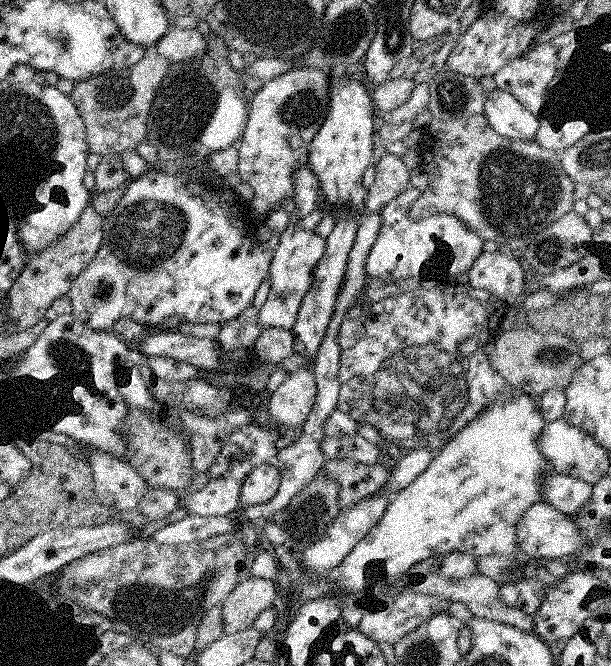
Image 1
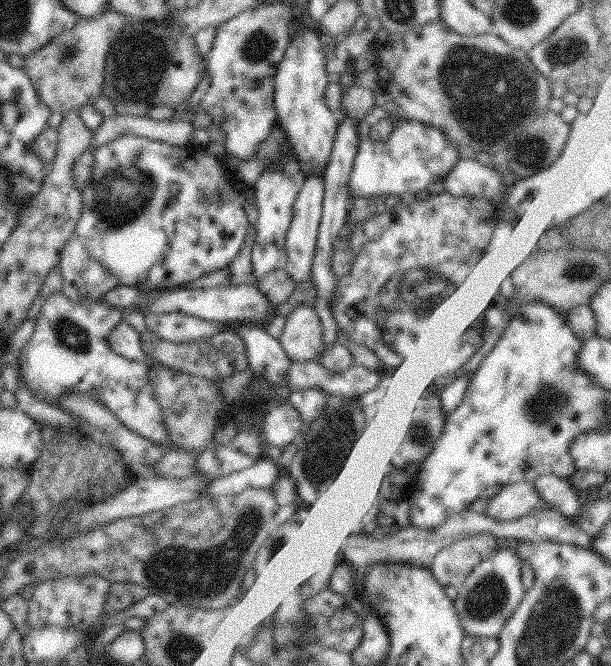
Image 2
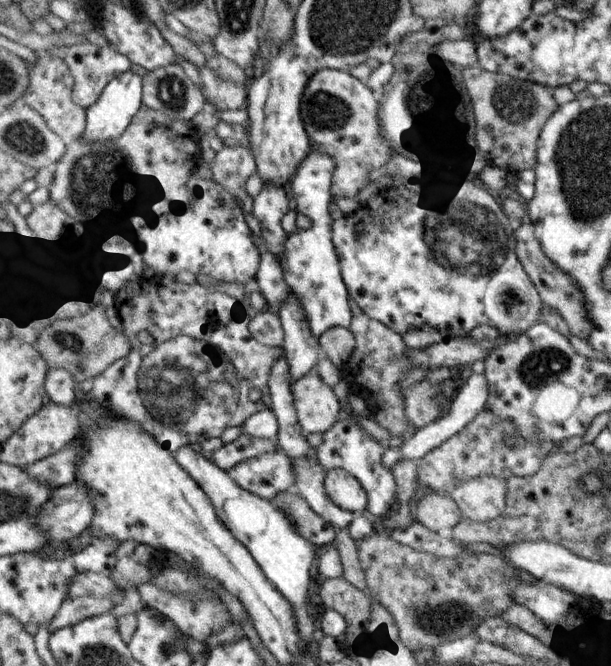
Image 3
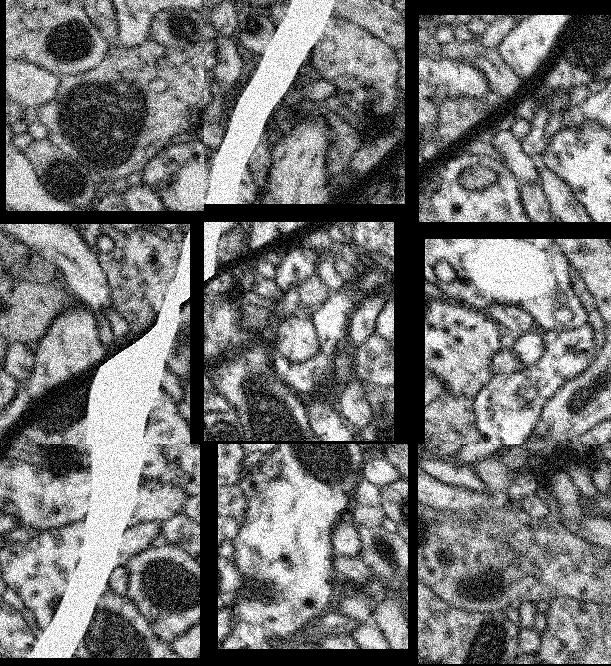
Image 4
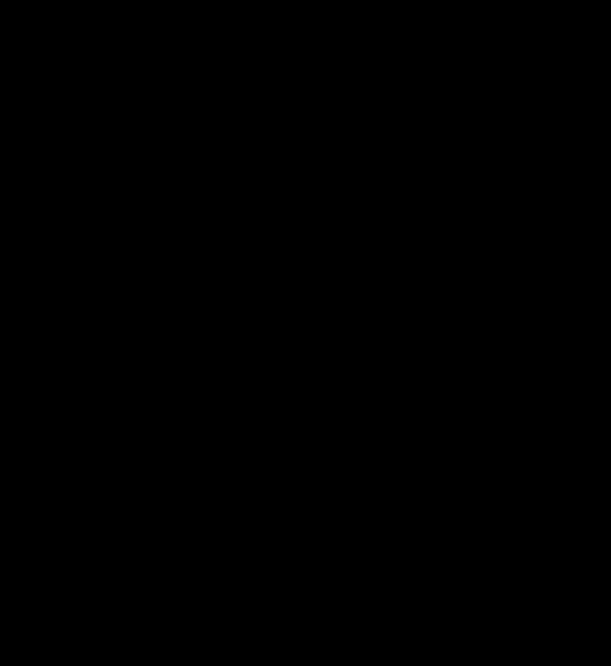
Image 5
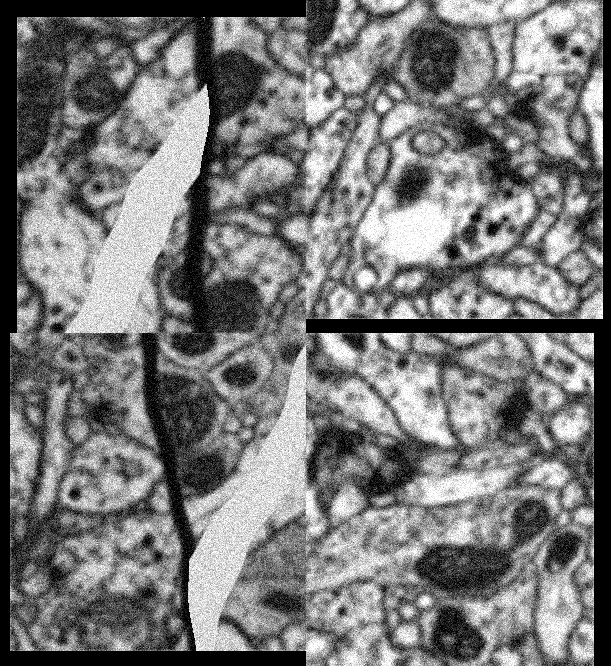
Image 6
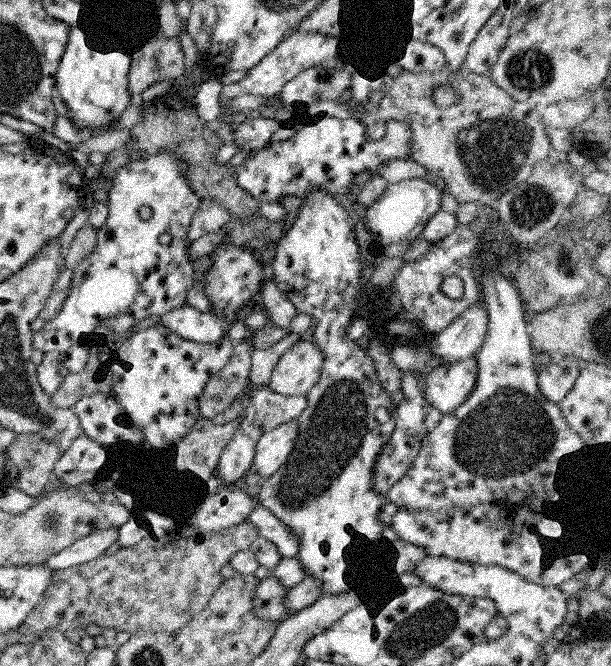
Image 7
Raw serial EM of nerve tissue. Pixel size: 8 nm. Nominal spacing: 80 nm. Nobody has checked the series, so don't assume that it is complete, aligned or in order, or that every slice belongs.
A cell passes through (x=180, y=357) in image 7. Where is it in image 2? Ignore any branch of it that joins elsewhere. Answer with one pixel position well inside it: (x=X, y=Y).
(x=180, y=328)

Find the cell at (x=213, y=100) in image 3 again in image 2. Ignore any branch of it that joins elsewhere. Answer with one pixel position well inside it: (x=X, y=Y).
(x=342, y=16)

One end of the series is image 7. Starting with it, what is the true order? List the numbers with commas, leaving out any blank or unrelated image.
7, 4, 6, 2, 1, 3

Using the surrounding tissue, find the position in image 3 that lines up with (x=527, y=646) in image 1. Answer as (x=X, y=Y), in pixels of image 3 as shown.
(x=68, y=633)

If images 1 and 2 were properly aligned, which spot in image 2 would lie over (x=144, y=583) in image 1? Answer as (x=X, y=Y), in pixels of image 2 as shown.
(x=181, y=545)

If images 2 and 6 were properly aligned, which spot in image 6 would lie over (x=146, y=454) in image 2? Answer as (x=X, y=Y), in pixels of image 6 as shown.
(x=423, y=451)

